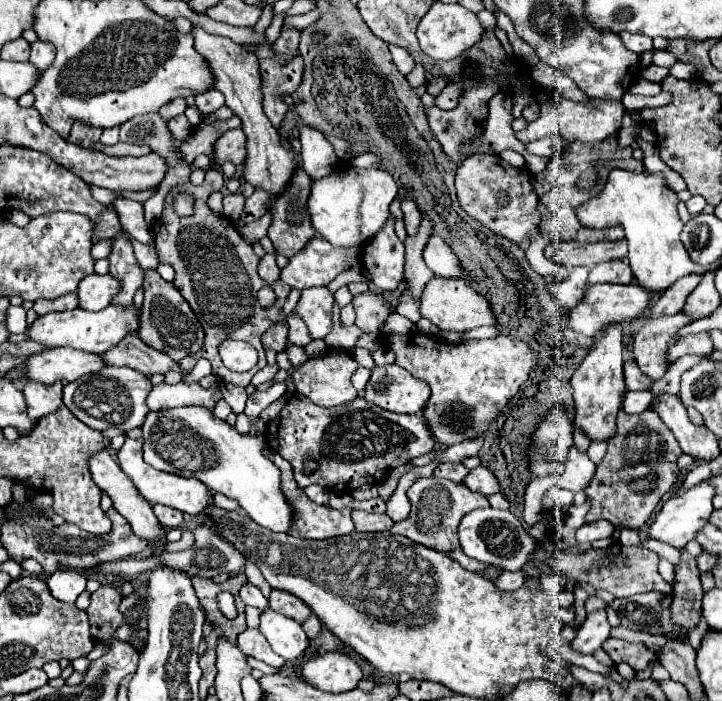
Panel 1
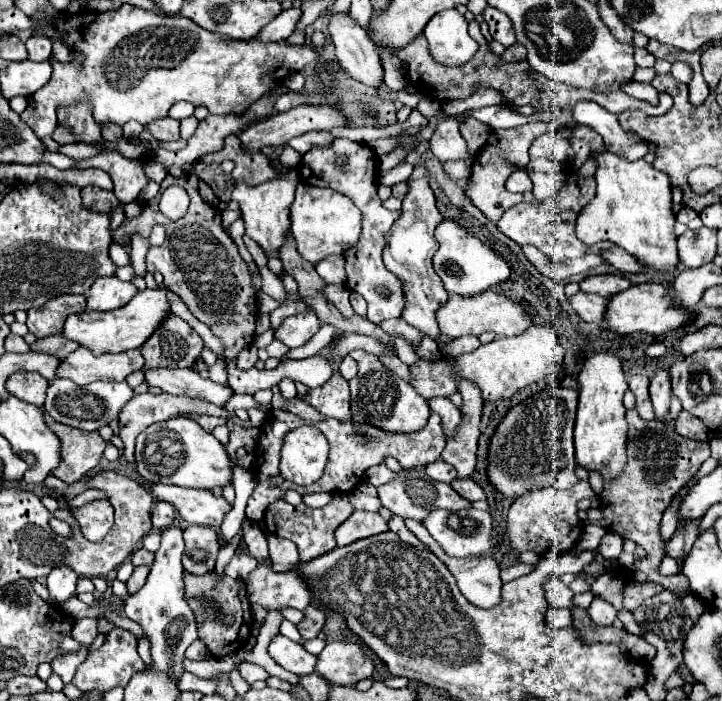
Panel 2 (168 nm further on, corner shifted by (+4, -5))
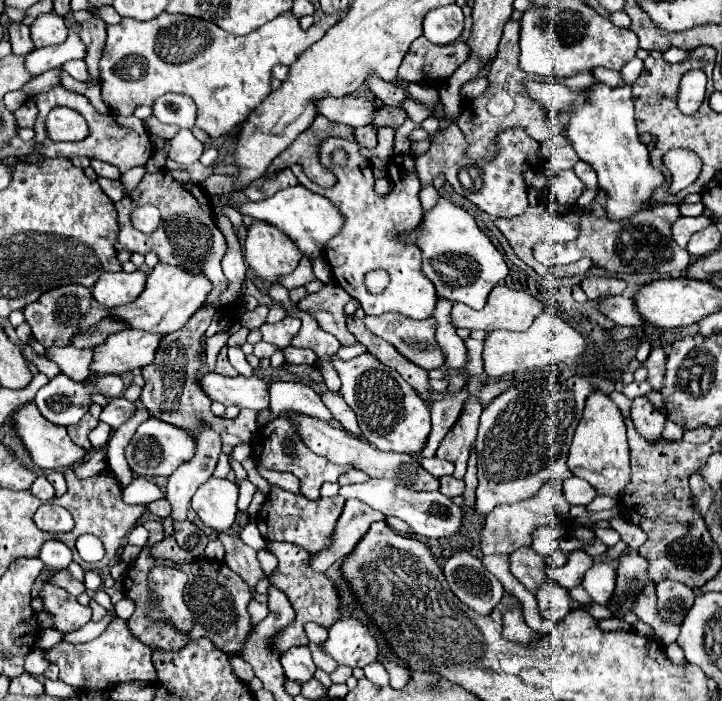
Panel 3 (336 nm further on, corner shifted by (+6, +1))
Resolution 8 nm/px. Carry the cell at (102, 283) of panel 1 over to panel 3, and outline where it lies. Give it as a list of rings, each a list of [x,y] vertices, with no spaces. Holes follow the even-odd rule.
[[[124,270],[102,272],[100,280],[92,288],[94,298],[108,308],[130,304],[142,294],[142,288],[146,286],[146,276],[148,274],[144,270],[134,270],[132,274]]]

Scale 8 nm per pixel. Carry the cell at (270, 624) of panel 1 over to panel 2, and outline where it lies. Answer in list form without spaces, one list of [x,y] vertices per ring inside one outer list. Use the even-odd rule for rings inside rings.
[[[276,634],[268,646],[268,654],[288,672],[294,674],[312,674],[314,672],[314,664],[316,664],[316,656],[306,652],[298,642],[288,640],[282,634]]]

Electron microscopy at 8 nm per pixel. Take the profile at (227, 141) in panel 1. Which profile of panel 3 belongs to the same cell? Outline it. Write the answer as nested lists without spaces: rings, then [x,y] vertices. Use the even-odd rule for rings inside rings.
[[[342,96],[342,98],[324,98],[318,102],[318,112],[332,122],[348,124],[352,128],[366,126],[372,122],[378,106],[366,96]]]

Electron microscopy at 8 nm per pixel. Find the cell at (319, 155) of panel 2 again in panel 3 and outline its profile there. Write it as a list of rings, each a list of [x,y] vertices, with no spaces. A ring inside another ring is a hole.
[[[328,138],[322,144],[322,162],[332,168],[332,172],[338,176],[338,182],[332,188],[320,188],[312,180],[308,180],[302,172],[300,164],[292,166],[294,176],[298,182],[308,188],[310,192],[326,196],[344,216],[344,226],[340,228],[338,236],[326,244],[326,262],[330,264],[332,278],[338,286],[342,286],[352,298],[356,298],[362,304],[362,310],[366,314],[378,316],[384,312],[400,312],[408,318],[430,318],[434,314],[436,304],[436,292],[434,284],[422,274],[420,270],[420,250],[414,244],[408,244],[402,240],[404,234],[416,228],[416,224],[422,220],[422,204],[418,198],[420,192],[420,180],[416,174],[416,168],[410,164],[410,156],[398,154],[390,158],[388,174],[392,182],[392,192],[386,196],[378,196],[374,192],[374,176],[372,168],[366,158],[360,156],[356,142],[348,142],[342,138]],[[336,150],[348,152],[348,164],[336,166],[330,156]],[[370,270],[386,270],[390,274],[390,284],[382,294],[370,294],[364,284],[364,276]]]

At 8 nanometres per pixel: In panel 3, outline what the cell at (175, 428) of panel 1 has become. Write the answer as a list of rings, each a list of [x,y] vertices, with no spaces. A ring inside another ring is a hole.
[[[148,418],[136,428],[130,444],[126,446],[126,460],[130,470],[138,476],[170,476],[180,464],[194,456],[194,446],[194,438],[182,428],[166,424],[158,418]]]

